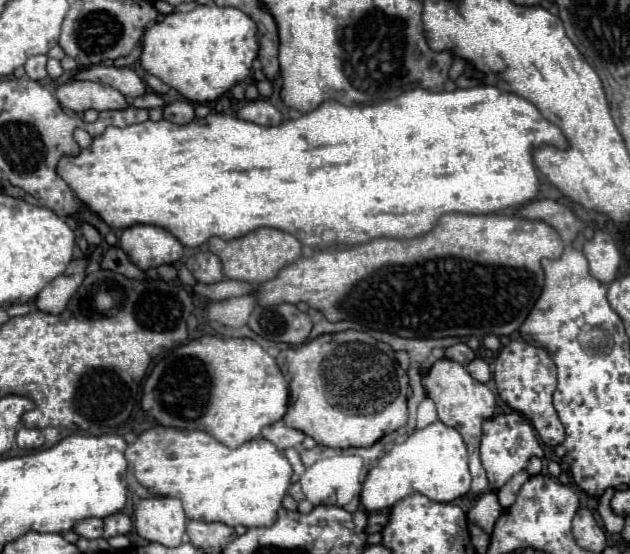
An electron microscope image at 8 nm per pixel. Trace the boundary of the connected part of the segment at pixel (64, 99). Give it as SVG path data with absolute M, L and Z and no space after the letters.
M71 80L57 86L55 96L61 106L73 112L93 110L121 110L127 106L127 100L119 90L99 84L99 82L85 82L85 80Z

